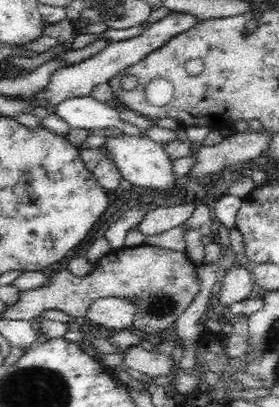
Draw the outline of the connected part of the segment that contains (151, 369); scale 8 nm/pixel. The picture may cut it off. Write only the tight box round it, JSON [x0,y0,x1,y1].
[114,345,174,376]

